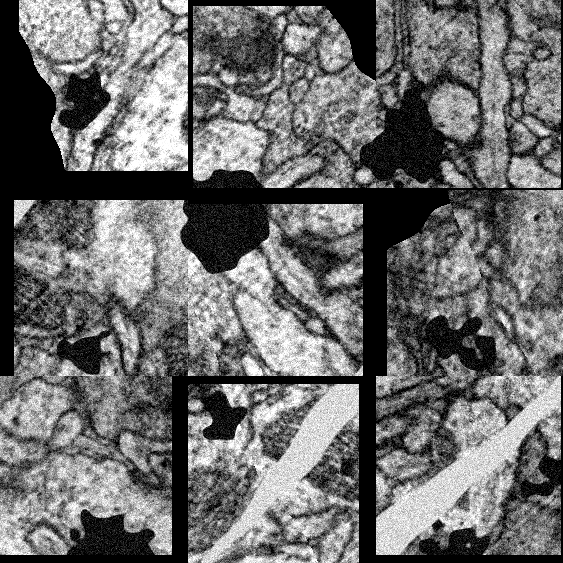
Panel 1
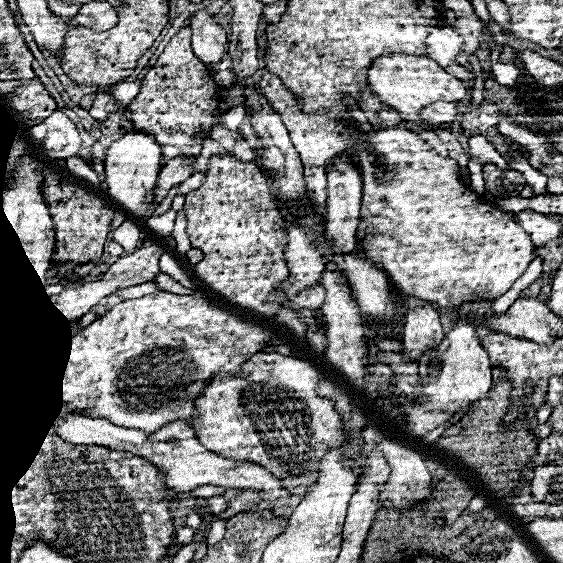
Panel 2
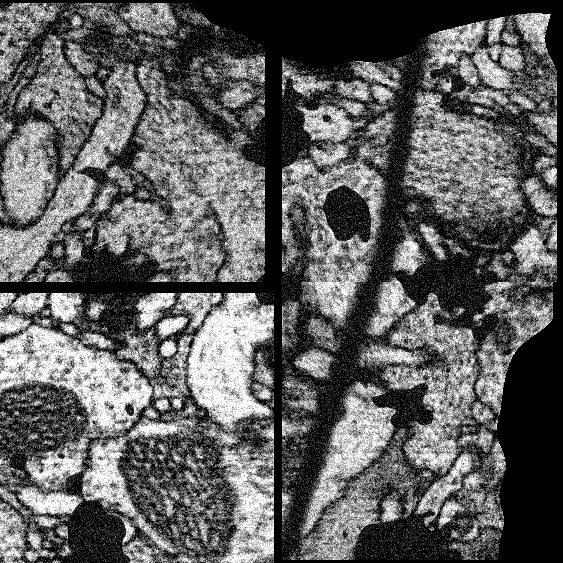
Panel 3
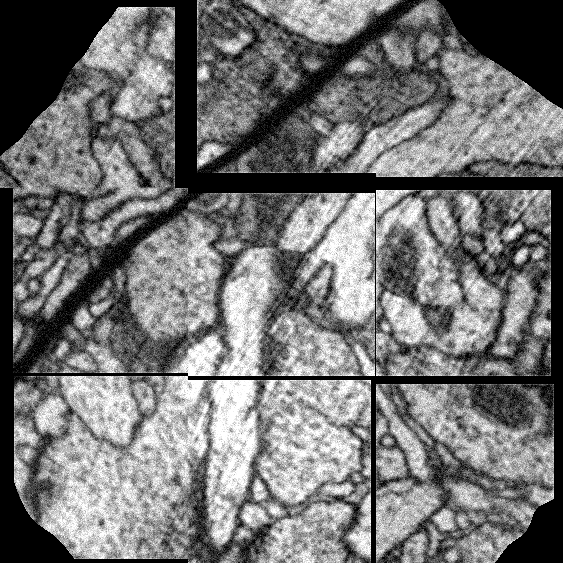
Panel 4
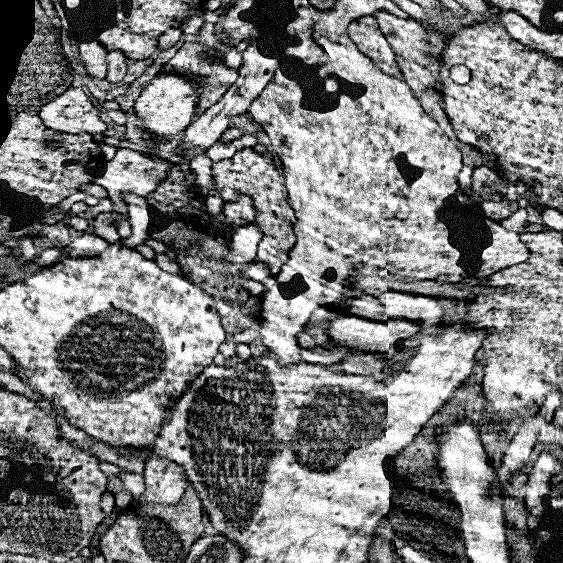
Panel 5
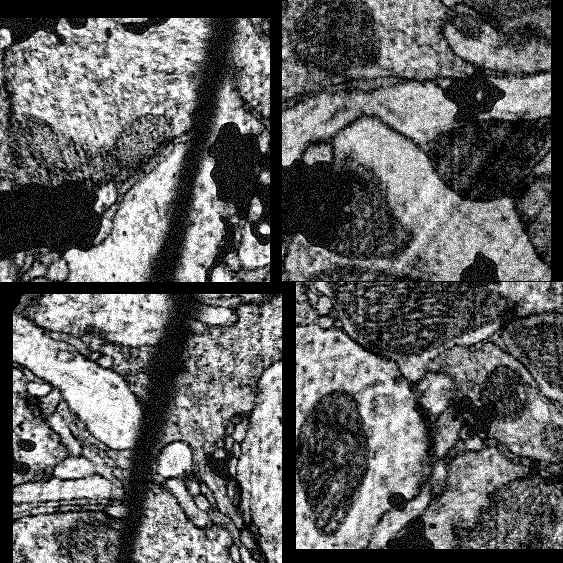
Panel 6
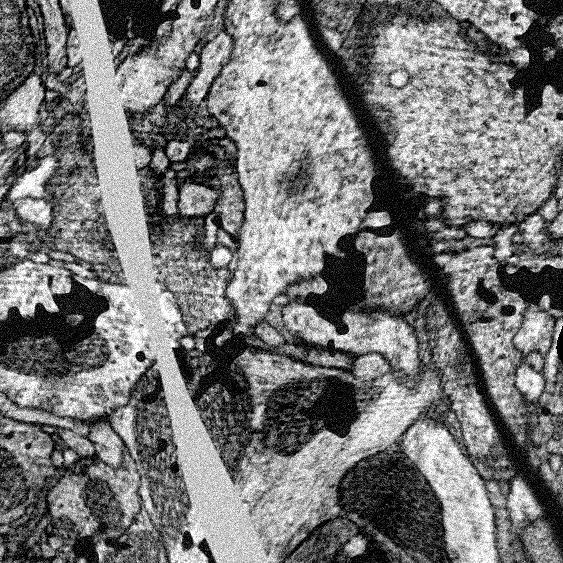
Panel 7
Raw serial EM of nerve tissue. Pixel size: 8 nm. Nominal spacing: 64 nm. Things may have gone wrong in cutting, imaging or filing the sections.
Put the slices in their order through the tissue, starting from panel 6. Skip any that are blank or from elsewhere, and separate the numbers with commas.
6, 7, 5, 3, 1, 2, 4

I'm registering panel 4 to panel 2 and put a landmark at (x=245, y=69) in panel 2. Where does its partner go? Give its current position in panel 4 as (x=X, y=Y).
(x=211, y=551)

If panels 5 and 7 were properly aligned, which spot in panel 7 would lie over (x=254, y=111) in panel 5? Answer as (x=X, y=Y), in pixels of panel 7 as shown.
(x=209, y=106)

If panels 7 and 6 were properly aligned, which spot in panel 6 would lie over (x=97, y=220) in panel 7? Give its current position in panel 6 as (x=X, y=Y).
(x=185, y=401)

